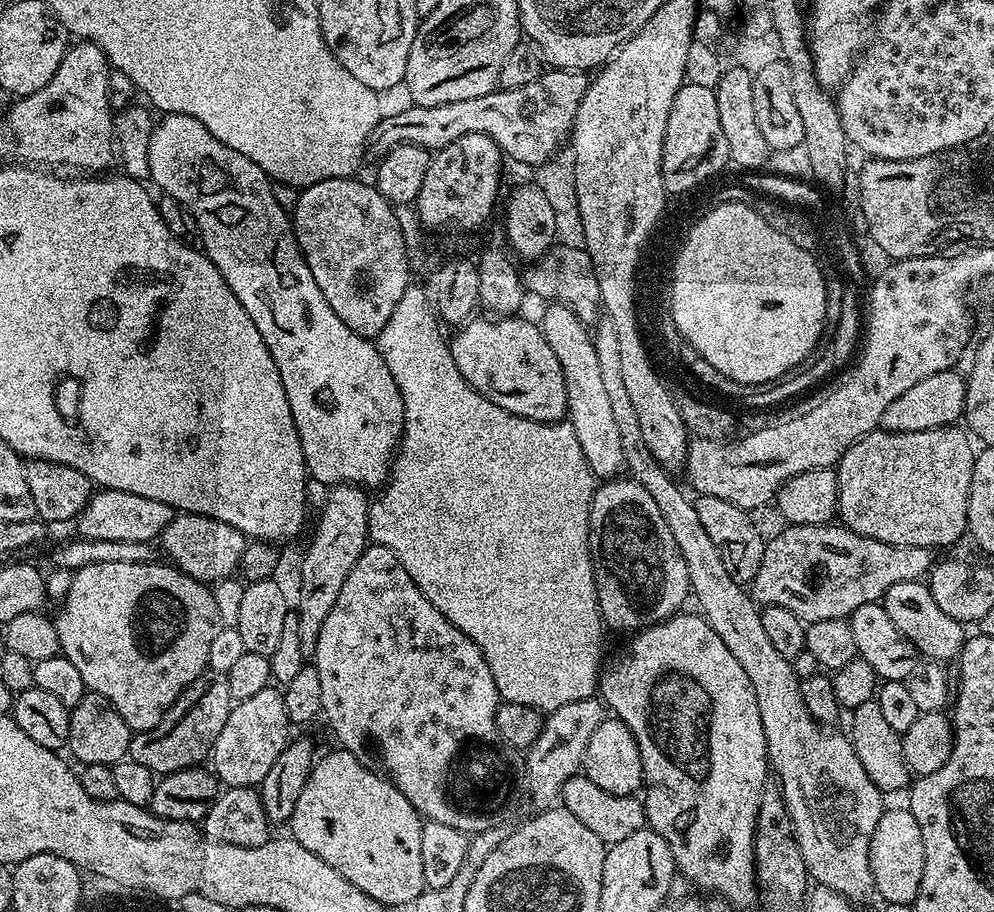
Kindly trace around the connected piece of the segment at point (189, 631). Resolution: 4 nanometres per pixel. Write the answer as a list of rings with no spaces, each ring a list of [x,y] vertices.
[[[98,562],[97,564],[91,564],[90,566],[82,566],[75,569],[71,573],[72,585],[68,588],[68,597],[64,600],[64,609],[60,613],[55,613],[54,623],[58,630],[58,638],[60,639],[60,651],[63,656],[70,658],[70,662],[74,662],[75,668],[78,670],[78,674],[82,674],[82,682],[85,689],[90,692],[97,692],[102,698],[106,698],[106,702],[110,702],[114,706],[114,710],[118,710],[118,714],[122,714],[122,718],[126,722],[126,726],[132,729],[133,733],[141,732],[142,730],[150,730],[154,726],[158,726],[158,722],[162,722],[162,718],[170,710],[170,706],[177,700],[187,688],[192,687],[192,684],[201,676],[201,674],[208,668],[208,659],[210,658],[210,645],[214,642],[214,634],[218,634],[218,630],[221,627],[218,609],[215,606],[215,598],[213,596],[213,589],[209,587],[207,583],[196,580],[193,576],[187,576],[184,572],[181,572],[179,568],[173,566],[171,563],[153,562],[151,564],[135,564],[134,562]]]

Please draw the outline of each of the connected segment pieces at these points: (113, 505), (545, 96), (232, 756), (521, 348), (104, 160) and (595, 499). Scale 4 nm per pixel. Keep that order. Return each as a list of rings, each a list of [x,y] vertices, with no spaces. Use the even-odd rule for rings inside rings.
[[[105,488],[93,491],[88,504],[76,517],[74,527],[80,531],[77,533],[85,540],[152,542],[163,537],[173,515],[174,509],[166,502],[158,502],[154,498],[142,498],[142,494],[130,494],[122,490]]]
[[[548,70],[539,76],[530,86],[525,88],[500,88],[490,94],[482,94],[482,98],[462,98],[462,102],[446,102],[442,106],[407,106],[393,116],[385,115],[380,121],[370,141],[371,155],[383,158],[391,148],[399,148],[402,144],[412,144],[415,148],[435,150],[450,146],[450,142],[463,138],[466,134],[486,134],[494,138],[501,153],[520,164],[541,166],[549,163],[560,147],[569,143],[572,124],[576,121],[578,106],[588,90],[590,80],[580,70]]]
[[[275,687],[258,690],[251,698],[233,703],[232,713],[222,726],[222,734],[210,753],[210,768],[221,785],[230,788],[256,788],[278,762],[278,754],[288,745],[290,725],[286,718],[284,697]]]
[[[521,318],[484,319],[488,320],[468,320],[457,331],[460,333],[451,337],[452,357],[458,370],[462,370],[462,378],[510,414],[543,424],[563,421],[568,414],[566,382],[543,331]]]
[[[76,42],[69,47],[64,53],[62,62],[58,66],[58,70],[54,70],[54,78],[50,78],[50,82],[46,82],[46,86],[42,86],[42,90],[38,90],[29,96],[21,96],[9,107],[6,113],[8,119],[8,132],[13,136],[12,152],[17,161],[23,162],[28,166],[52,166],[48,164],[61,164],[64,168],[81,168],[84,174],[100,174],[105,171],[104,168],[111,160],[114,160],[114,108],[108,105],[108,72],[110,73],[110,65],[108,58],[103,50],[96,44],[87,42]]]
[[[608,478],[601,484],[604,485],[601,488],[599,485],[592,493],[588,519],[588,549],[592,555],[600,619],[609,629],[635,634],[652,624],[669,620],[683,609],[680,607],[684,599],[690,596],[686,562],[678,542],[674,542],[674,534],[670,534],[670,526],[666,526],[666,518],[662,518],[662,510],[658,510],[644,484],[631,478]]]

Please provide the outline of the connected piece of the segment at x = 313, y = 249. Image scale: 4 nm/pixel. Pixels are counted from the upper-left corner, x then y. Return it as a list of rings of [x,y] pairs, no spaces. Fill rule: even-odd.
[[[330,178],[299,193],[290,219],[300,253],[330,310],[354,334],[379,337],[394,314],[394,306],[410,287],[407,248],[395,207],[375,186],[363,184],[360,178]]]

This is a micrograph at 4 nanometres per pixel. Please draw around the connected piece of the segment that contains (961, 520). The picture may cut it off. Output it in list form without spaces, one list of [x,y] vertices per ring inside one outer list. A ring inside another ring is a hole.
[[[960,426],[918,430],[917,432],[867,432],[838,465],[840,478],[839,519],[851,532],[894,546],[922,546],[939,550],[965,539],[968,531],[970,478],[974,474],[976,452],[969,433]]]

